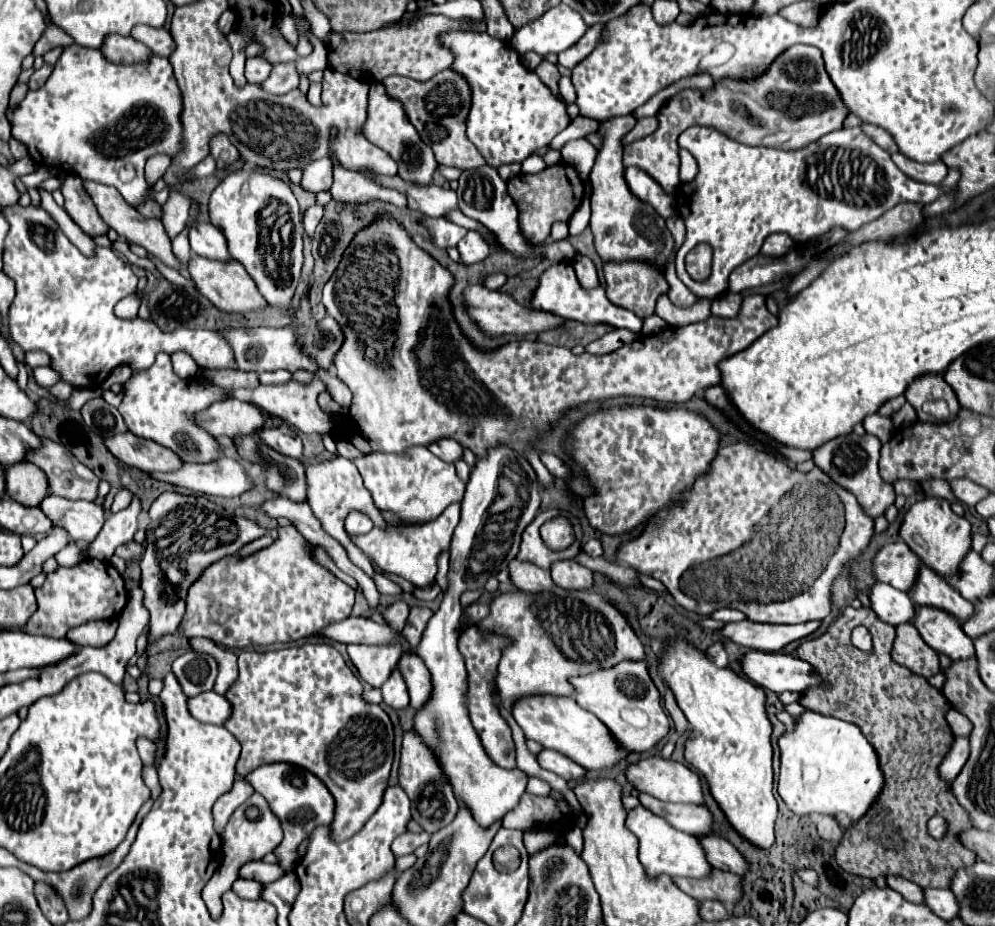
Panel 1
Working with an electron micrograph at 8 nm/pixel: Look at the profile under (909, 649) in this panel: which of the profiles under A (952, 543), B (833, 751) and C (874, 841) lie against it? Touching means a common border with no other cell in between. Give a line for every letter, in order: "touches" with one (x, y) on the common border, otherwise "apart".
A: apart
B: apart
C: touches (902, 664)

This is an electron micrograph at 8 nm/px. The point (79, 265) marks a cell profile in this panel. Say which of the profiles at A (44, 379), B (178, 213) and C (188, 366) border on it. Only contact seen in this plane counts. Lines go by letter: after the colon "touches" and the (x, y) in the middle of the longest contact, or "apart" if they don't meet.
A: touches (56, 372)
B: apart
C: touches (189, 355)

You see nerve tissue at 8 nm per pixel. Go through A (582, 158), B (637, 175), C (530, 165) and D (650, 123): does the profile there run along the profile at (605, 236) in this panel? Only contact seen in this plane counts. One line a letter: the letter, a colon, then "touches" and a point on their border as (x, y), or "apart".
A: touches (591, 170)
B: touches (640, 198)
C: apart
D: touches (628, 132)

